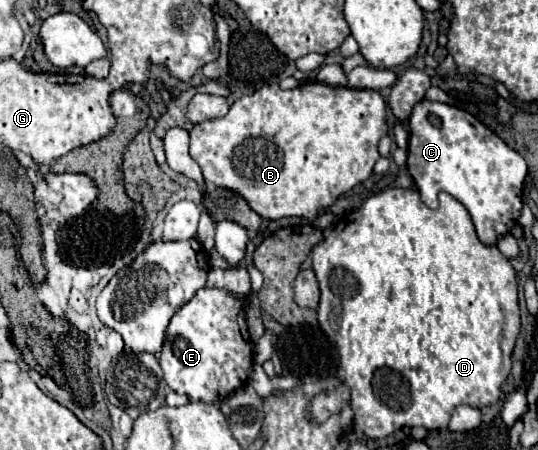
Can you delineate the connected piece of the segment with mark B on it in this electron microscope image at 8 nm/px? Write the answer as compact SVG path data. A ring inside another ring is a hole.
M306 82L298 88L282 90L278 84L272 84L238 98L224 118L196 124L192 128L192 158L200 164L206 182L238 192L262 218L302 216L312 220L318 210L328 208L340 194L372 174L380 158L378 142L390 134L386 114L386 102L376 90L328 86L322 82Z

